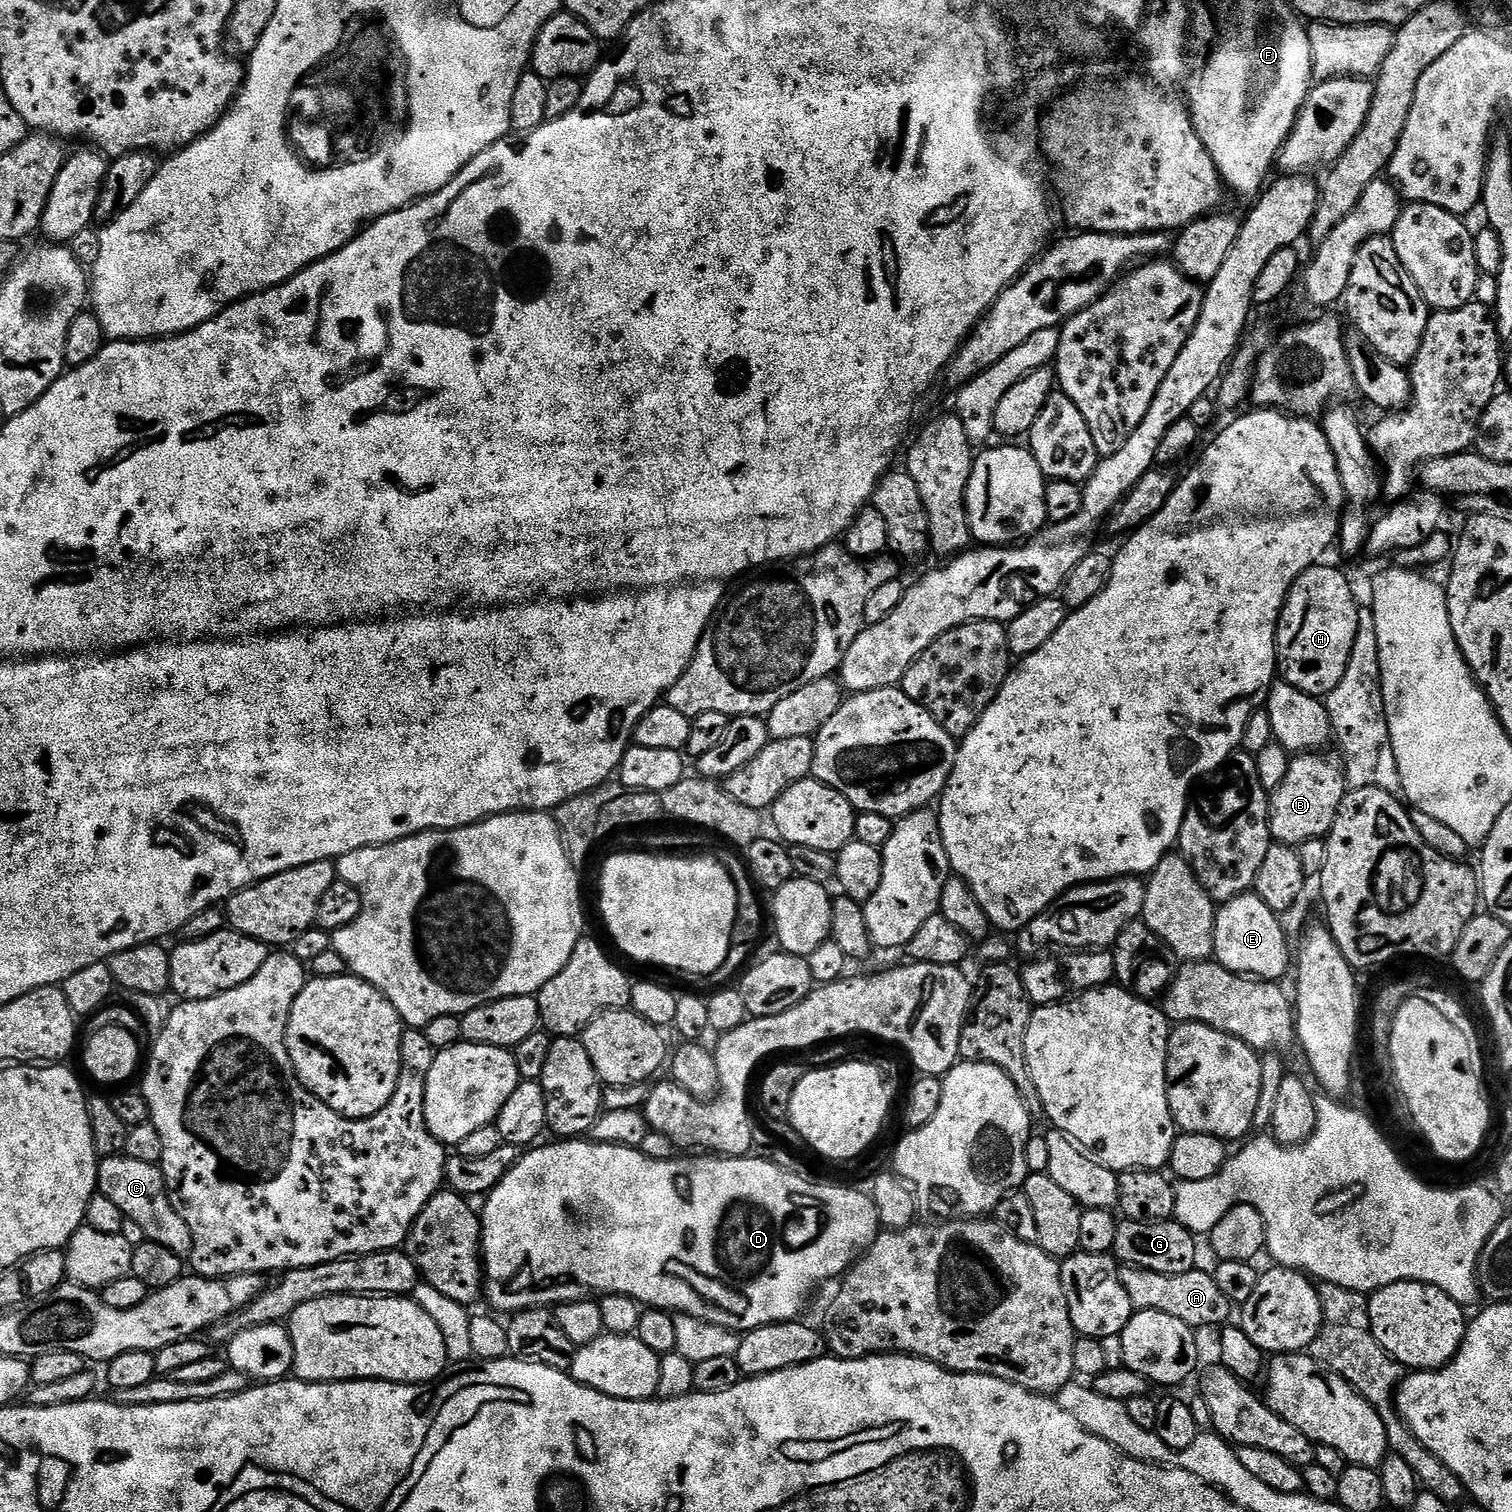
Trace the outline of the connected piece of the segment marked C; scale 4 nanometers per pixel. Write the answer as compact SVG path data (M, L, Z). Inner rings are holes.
M126 1155L105 1156L98 1163L96 1186L99 1195L110 1198L110 1202L115 1202L118 1210L122 1210L125 1220L138 1222L138 1226L142 1226L145 1240L158 1242L158 1246L166 1246L166 1250L174 1250L174 1254L179 1256L191 1257L190 1226L186 1226L186 1222L182 1222L182 1218L174 1210L164 1181L164 1173L157 1165L137 1162Z

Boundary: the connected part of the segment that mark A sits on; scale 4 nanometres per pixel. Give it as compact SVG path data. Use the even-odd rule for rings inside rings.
M1124 1266L1120 1268L1120 1281L1126 1294L1130 1296L1133 1309L1158 1310L1171 1314L1186 1322L1194 1330L1224 1326L1229 1323L1228 1315L1233 1315L1234 1306L1222 1294L1215 1275L1211 1271L1193 1270L1186 1274L1158 1274L1154 1270Z

